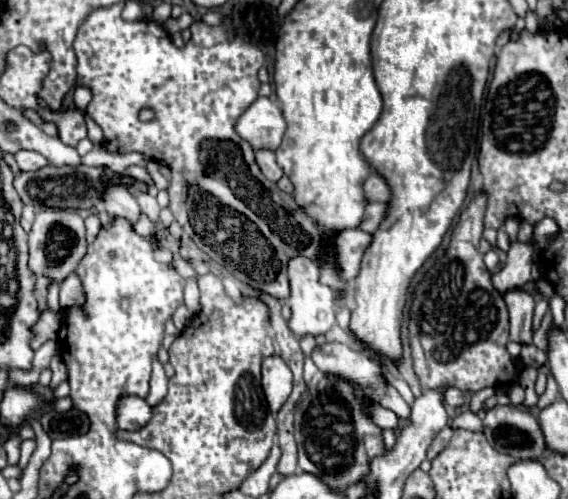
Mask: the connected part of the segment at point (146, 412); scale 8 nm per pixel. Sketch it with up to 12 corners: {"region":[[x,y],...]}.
{"region":[[127,396],[117,406],[121,430],[143,428],[151,406],[139,396]]}

